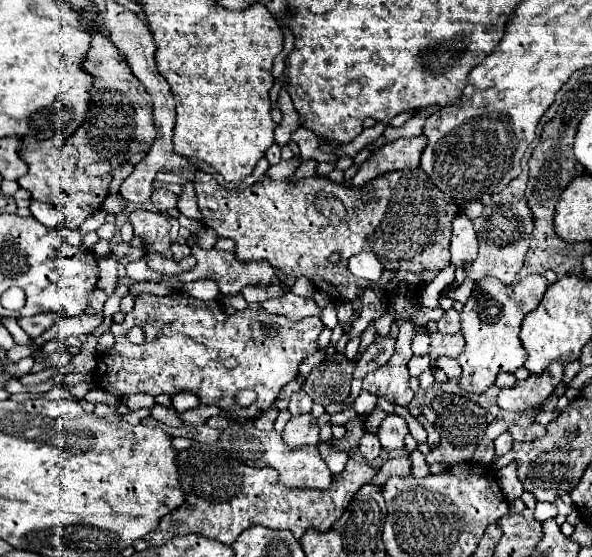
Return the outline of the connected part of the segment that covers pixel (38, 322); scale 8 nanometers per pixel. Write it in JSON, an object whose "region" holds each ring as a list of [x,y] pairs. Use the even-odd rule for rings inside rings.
{"region":[[[39,313],[39,315],[33,315],[33,317],[21,317],[17,319],[17,323],[21,325],[21,329],[31,337],[41,337],[47,329],[51,329],[55,323],[57,323],[57,315],[53,313]]]}

